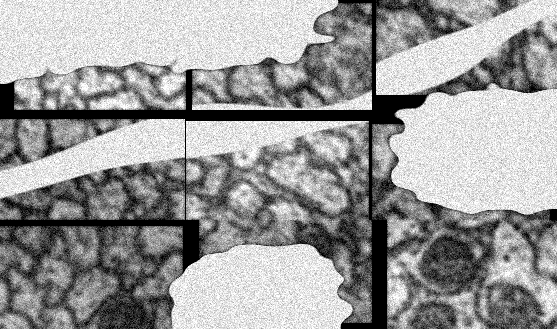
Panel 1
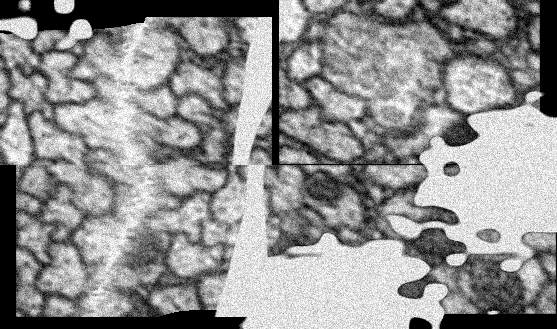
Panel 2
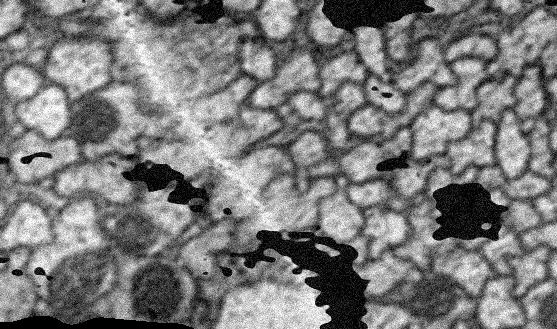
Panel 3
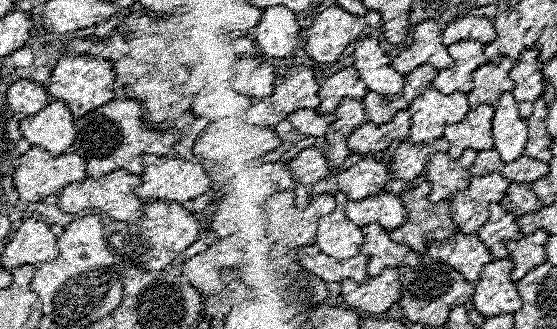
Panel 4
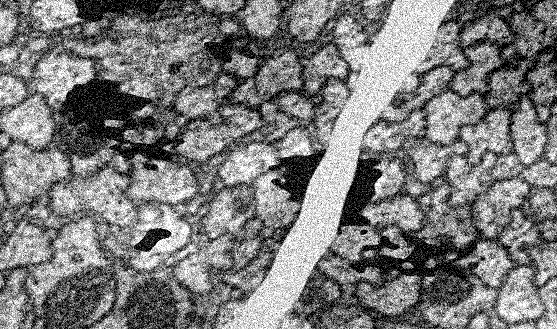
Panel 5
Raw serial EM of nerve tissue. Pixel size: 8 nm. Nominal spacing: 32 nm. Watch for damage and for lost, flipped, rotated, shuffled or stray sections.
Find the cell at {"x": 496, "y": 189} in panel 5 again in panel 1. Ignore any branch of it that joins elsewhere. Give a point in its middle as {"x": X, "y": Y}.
{"x": 83, "y": 244}

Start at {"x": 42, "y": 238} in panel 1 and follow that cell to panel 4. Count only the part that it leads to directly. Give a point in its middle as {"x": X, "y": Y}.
{"x": 519, "y": 200}

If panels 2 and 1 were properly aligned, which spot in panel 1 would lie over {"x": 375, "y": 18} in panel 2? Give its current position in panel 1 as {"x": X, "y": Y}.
{"x": 360, "y": 17}

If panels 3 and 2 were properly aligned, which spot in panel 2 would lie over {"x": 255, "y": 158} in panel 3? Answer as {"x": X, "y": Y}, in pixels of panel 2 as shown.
{"x": 301, "y": 158}

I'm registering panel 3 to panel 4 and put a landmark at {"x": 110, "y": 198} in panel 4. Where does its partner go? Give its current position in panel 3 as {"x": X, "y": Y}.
{"x": 107, "y": 182}

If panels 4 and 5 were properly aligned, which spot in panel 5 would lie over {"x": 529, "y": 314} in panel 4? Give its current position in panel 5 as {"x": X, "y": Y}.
{"x": 551, "y": 320}

